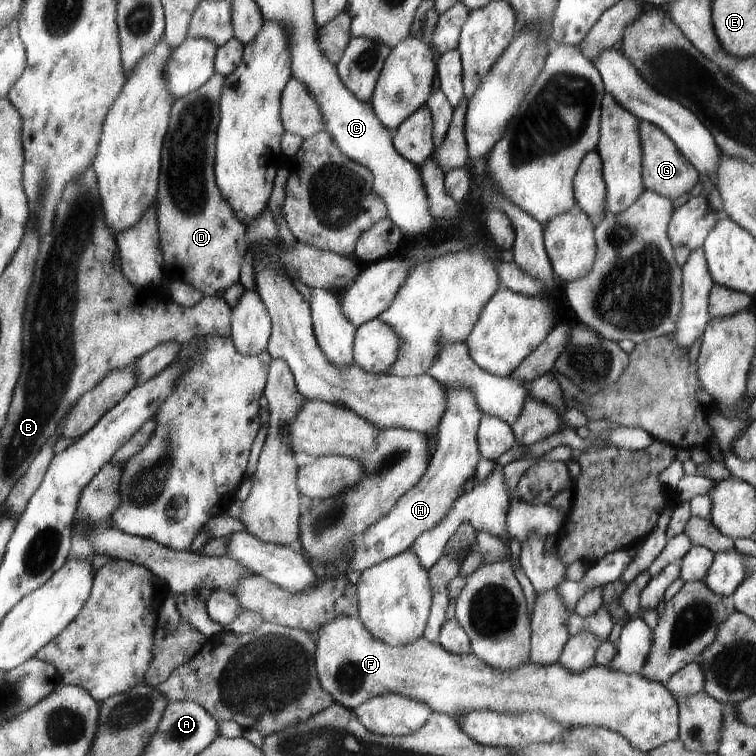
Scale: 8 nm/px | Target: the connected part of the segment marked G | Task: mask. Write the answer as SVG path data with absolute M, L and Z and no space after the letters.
M639 120L639 133L644 147L645 188L673 200L675 204L679 203L686 197L686 192L690 192L696 186L700 178L697 167L681 153L681 149L661 127Z

